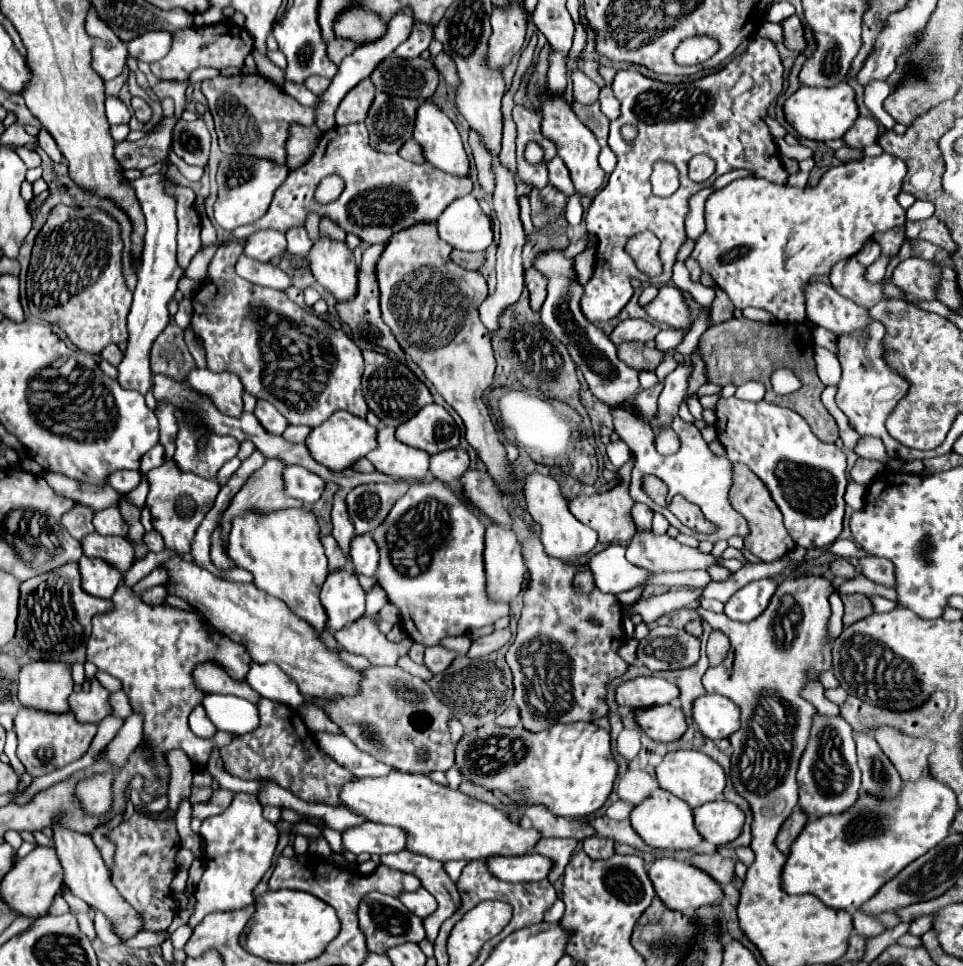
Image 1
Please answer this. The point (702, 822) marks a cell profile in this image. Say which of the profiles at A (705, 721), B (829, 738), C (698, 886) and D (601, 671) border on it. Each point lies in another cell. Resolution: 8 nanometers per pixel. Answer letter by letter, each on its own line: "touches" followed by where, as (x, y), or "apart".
A: apart
B: apart
C: apart
D: apart

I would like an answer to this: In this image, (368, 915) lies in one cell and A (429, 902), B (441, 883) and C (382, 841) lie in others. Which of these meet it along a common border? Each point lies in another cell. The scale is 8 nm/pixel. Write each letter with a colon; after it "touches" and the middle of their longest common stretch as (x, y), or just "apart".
A: touches (409, 909)
B: touches (424, 928)
C: apart

